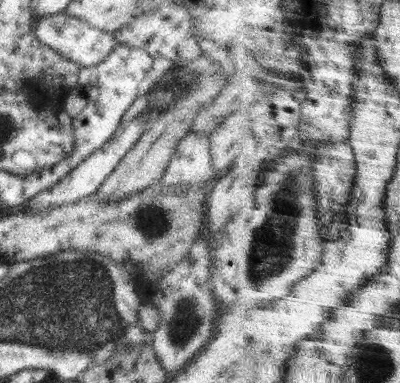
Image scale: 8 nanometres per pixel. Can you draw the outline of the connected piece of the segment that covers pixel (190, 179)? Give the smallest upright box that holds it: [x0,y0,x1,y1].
[158,133,216,187]

